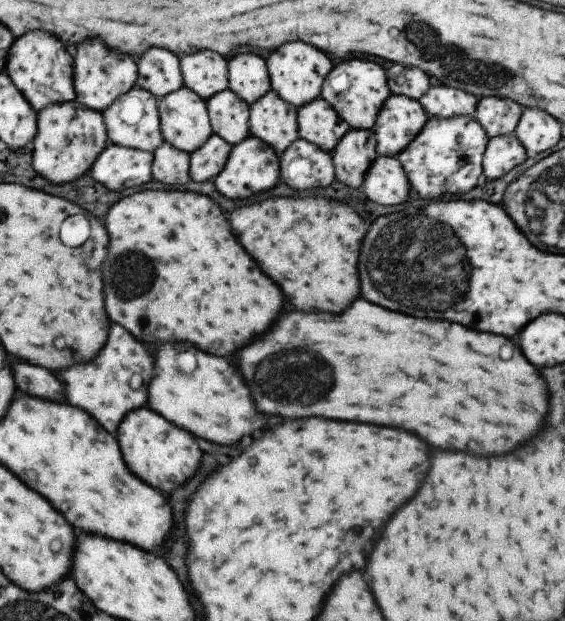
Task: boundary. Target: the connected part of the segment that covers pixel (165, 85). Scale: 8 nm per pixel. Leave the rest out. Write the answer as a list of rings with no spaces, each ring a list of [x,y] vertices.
[[[152,48],[138,60],[136,86],[151,92],[160,100],[185,86],[180,59],[168,50]]]

